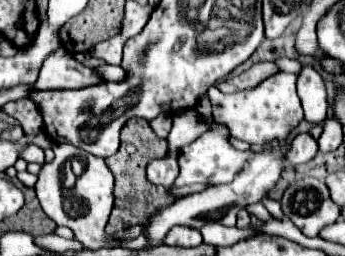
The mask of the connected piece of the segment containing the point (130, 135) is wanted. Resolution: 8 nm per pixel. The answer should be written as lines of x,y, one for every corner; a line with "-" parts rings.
129,119
121,131
121,147
119,151
107,159
107,167
115,175
115,207
111,211
109,223
107,223
107,233
123,233
125,229
133,225
143,225
147,217
169,203
173,203
173,197
167,193
165,187
151,185
145,175
145,161
153,161
157,157
167,155
167,141
159,139
149,123
145,119

